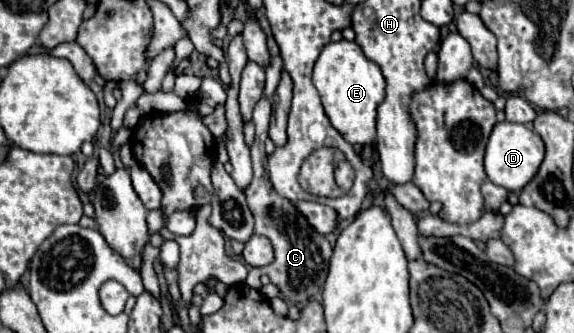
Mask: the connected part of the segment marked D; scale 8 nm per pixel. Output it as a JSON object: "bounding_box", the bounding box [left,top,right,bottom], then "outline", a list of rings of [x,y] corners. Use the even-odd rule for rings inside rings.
{"bounding_box":[485,121,545,193],"outline":[[[501,121],[501,123],[495,123],[491,137],[487,141],[485,173],[491,183],[497,183],[499,187],[505,187],[507,191],[519,193],[533,179],[543,157],[545,157],[545,145],[535,131],[531,131],[527,125]]]}

